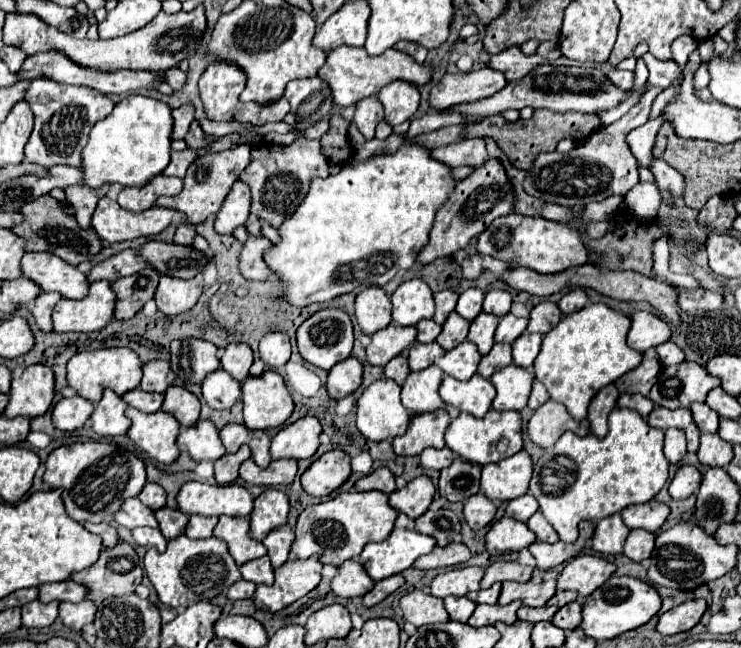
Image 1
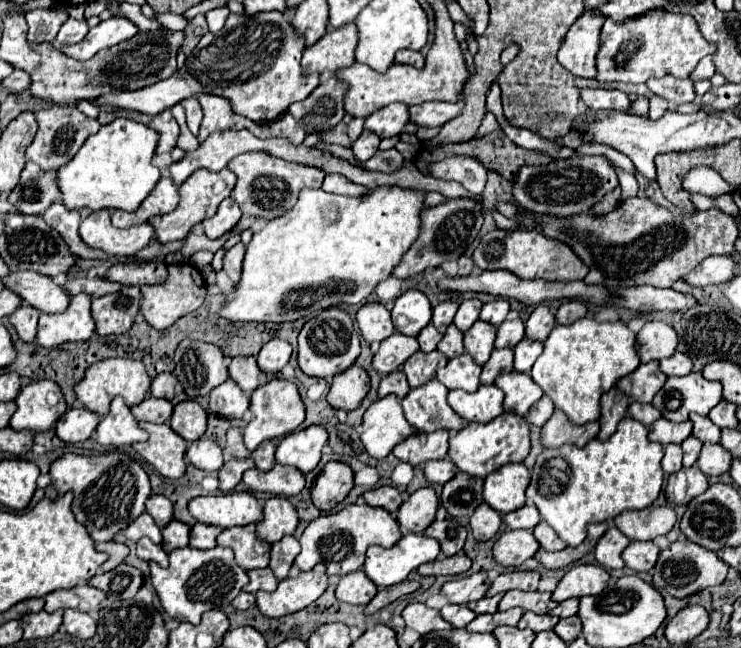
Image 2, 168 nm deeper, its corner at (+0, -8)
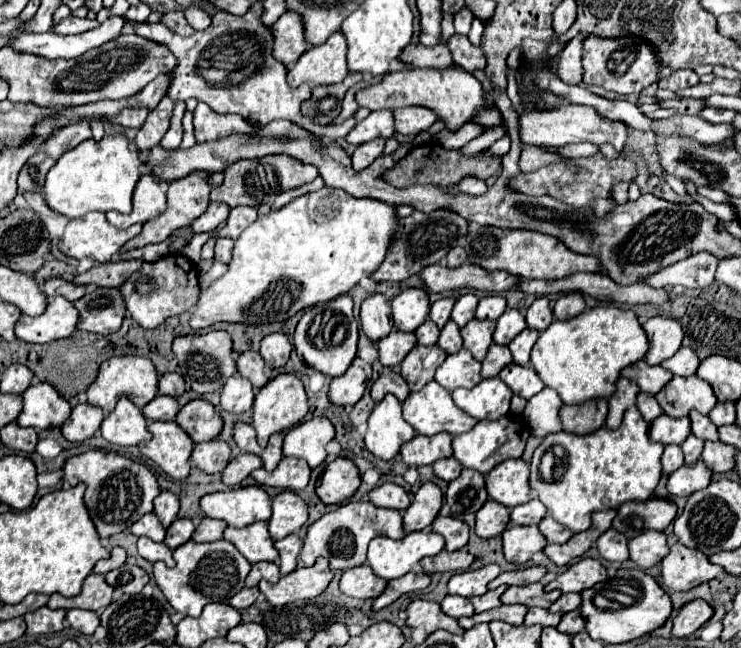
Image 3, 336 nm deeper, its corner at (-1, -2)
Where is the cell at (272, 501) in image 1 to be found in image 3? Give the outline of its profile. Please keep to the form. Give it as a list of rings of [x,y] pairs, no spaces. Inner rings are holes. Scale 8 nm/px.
[[[283,491],[273,499],[273,515],[269,519],[269,533],[273,541],[279,541],[289,533],[299,531],[305,521],[307,505],[297,493]]]

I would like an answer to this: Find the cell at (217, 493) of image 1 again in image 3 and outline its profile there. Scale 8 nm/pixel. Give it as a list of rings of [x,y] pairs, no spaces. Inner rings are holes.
[[[247,485],[201,497],[201,509],[211,519],[243,527],[255,521],[267,521],[271,517],[271,499],[259,485]]]

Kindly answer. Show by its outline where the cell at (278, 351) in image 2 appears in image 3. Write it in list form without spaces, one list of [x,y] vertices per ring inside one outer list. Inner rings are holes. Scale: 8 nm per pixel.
[[[271,333],[267,335],[263,341],[261,341],[261,349],[259,349],[259,355],[263,357],[263,361],[271,367],[271,369],[277,369],[277,367],[283,367],[291,355],[291,343],[287,339],[287,335],[283,333]]]

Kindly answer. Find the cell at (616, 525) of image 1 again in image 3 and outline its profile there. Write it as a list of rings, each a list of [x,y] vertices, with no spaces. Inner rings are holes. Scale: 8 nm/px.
[[[615,529],[605,531],[599,539],[597,539],[597,547],[603,559],[607,561],[627,561],[629,559],[629,551],[627,551],[627,537]]]

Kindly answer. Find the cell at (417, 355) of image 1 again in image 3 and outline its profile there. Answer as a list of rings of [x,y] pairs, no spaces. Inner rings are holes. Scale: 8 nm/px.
[[[417,345],[401,363],[401,375],[411,391],[421,389],[432,381],[438,366],[447,355],[437,345],[431,347]]]

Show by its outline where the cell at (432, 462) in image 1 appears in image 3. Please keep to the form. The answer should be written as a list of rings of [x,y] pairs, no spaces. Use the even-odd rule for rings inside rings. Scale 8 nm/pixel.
[[[447,457],[447,459],[439,459],[439,461],[435,461],[433,463],[433,471],[435,471],[435,475],[439,477],[439,479],[443,479],[443,481],[453,481],[459,473],[461,473],[461,463],[457,463],[457,459],[455,457]]]

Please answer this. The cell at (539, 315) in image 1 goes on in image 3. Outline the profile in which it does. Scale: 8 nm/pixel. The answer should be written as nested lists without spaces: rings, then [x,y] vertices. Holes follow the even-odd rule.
[[[539,297],[529,309],[527,309],[527,327],[529,329],[537,329],[537,331],[545,331],[551,321],[553,321],[553,313],[551,313],[551,303],[547,297]]]

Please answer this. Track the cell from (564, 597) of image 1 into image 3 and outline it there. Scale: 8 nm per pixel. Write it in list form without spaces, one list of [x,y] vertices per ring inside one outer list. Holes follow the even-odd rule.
[[[565,593],[565,595],[561,595],[551,607],[549,607],[549,611],[551,613],[567,613],[567,611],[573,611],[573,609],[577,609],[581,605],[581,595],[579,593]]]

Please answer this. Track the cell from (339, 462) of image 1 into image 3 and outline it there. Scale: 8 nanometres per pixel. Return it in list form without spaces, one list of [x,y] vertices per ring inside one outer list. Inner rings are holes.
[[[337,457],[327,463],[323,475],[317,481],[317,495],[323,503],[343,503],[359,487],[359,469],[351,459]]]

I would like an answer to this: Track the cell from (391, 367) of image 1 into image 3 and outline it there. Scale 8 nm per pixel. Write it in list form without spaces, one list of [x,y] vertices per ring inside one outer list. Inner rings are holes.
[[[389,371],[389,373],[383,373],[383,375],[375,381],[375,385],[373,385],[373,389],[371,389],[371,397],[373,397],[375,401],[381,401],[387,393],[393,393],[399,401],[403,401],[403,399],[409,395],[409,387],[407,387],[405,379],[401,377],[401,373]]]

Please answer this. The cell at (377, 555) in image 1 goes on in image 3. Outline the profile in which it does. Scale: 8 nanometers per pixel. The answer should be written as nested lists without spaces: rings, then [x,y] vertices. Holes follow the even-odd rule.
[[[433,529],[407,533],[401,541],[389,537],[377,537],[369,543],[367,563],[373,573],[385,581],[403,577],[423,557],[437,555],[445,545],[445,539]]]

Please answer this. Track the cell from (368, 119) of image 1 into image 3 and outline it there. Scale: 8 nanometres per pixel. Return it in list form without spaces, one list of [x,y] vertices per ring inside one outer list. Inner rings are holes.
[[[371,139],[369,143],[361,143],[355,153],[353,153],[353,169],[365,169],[369,167],[381,153],[383,153],[383,147],[385,147],[385,141],[383,139]]]

